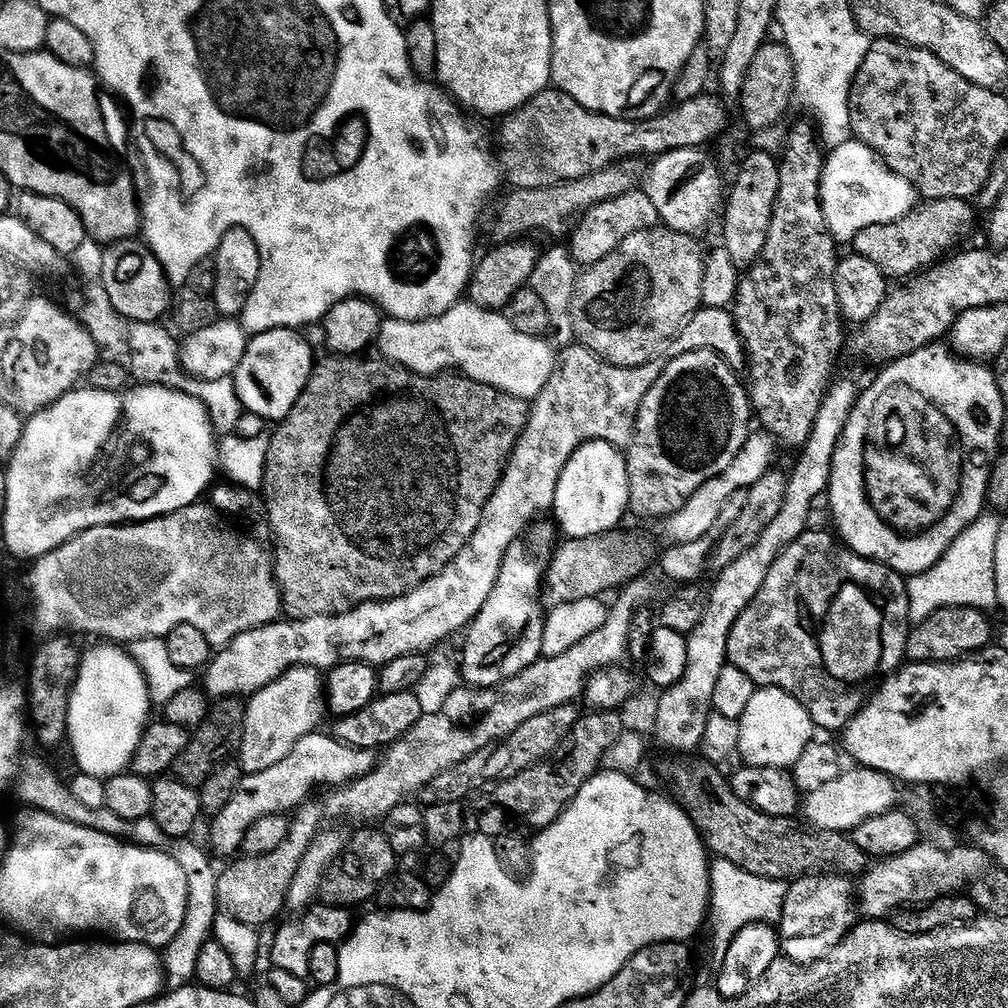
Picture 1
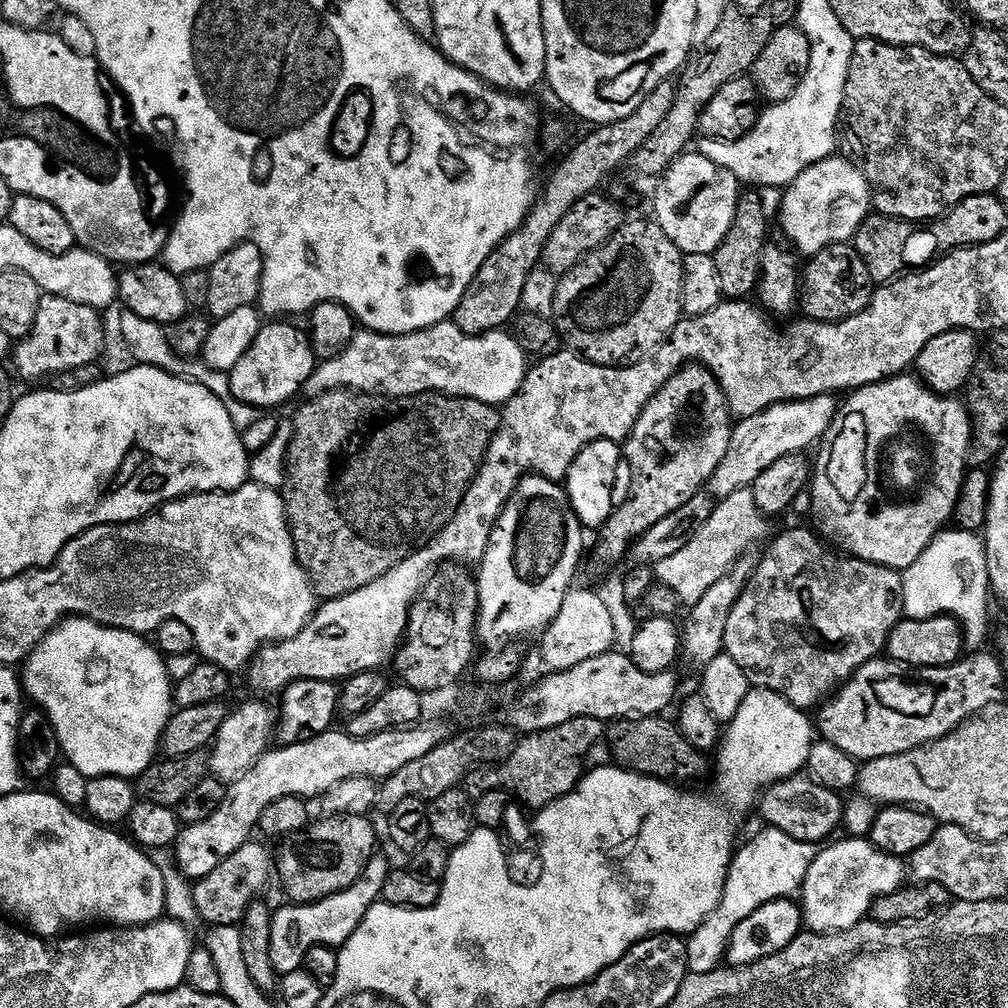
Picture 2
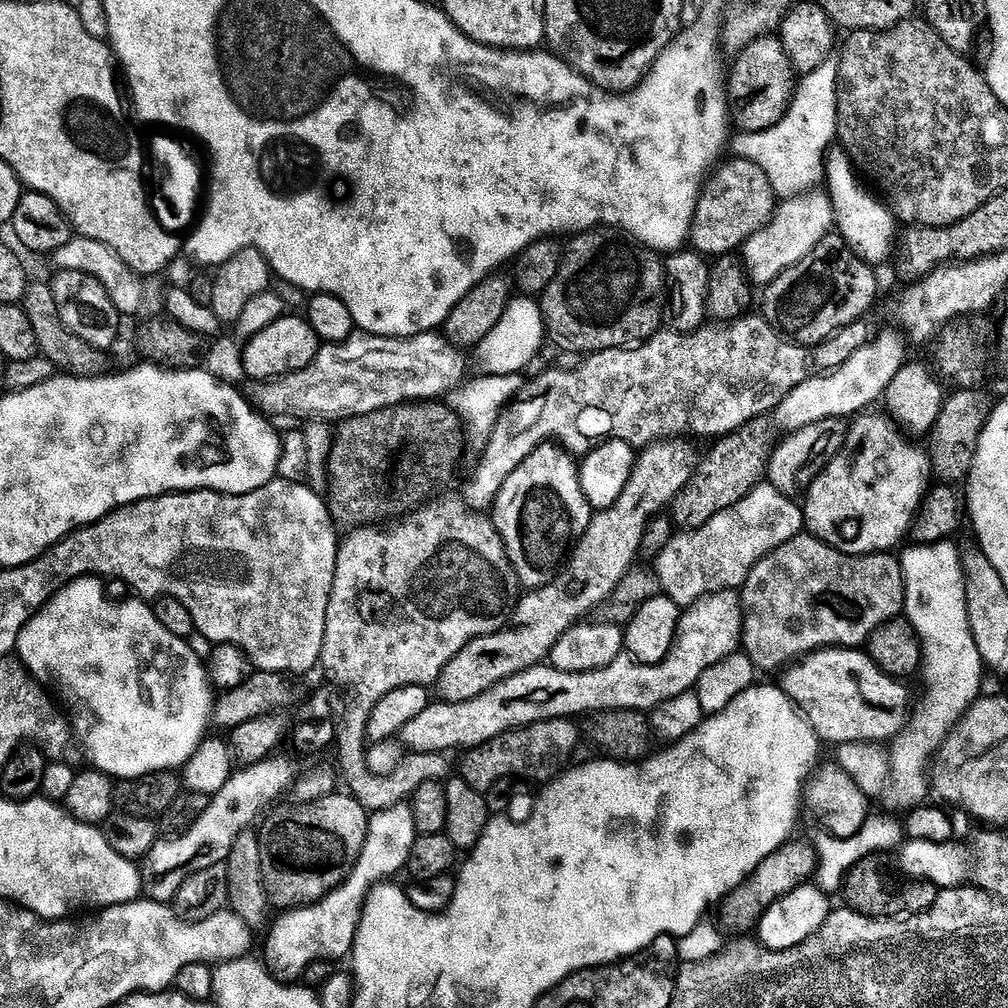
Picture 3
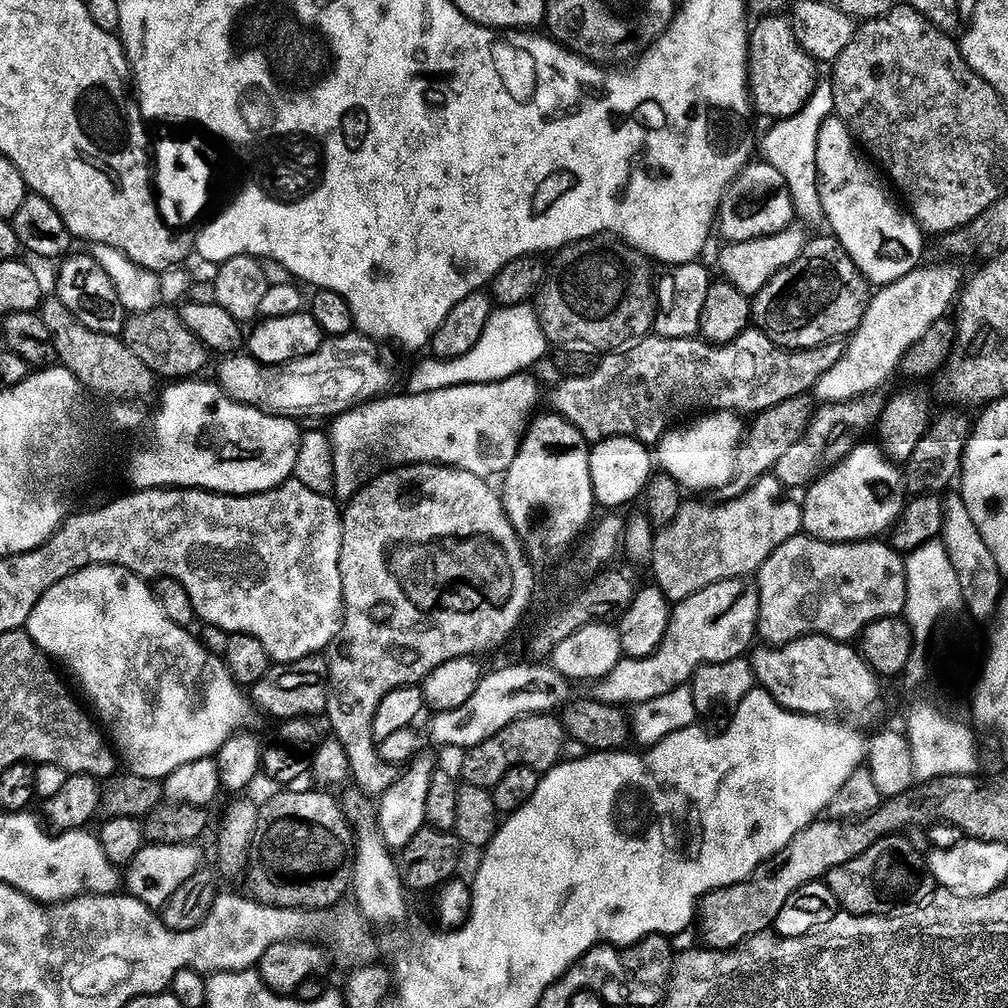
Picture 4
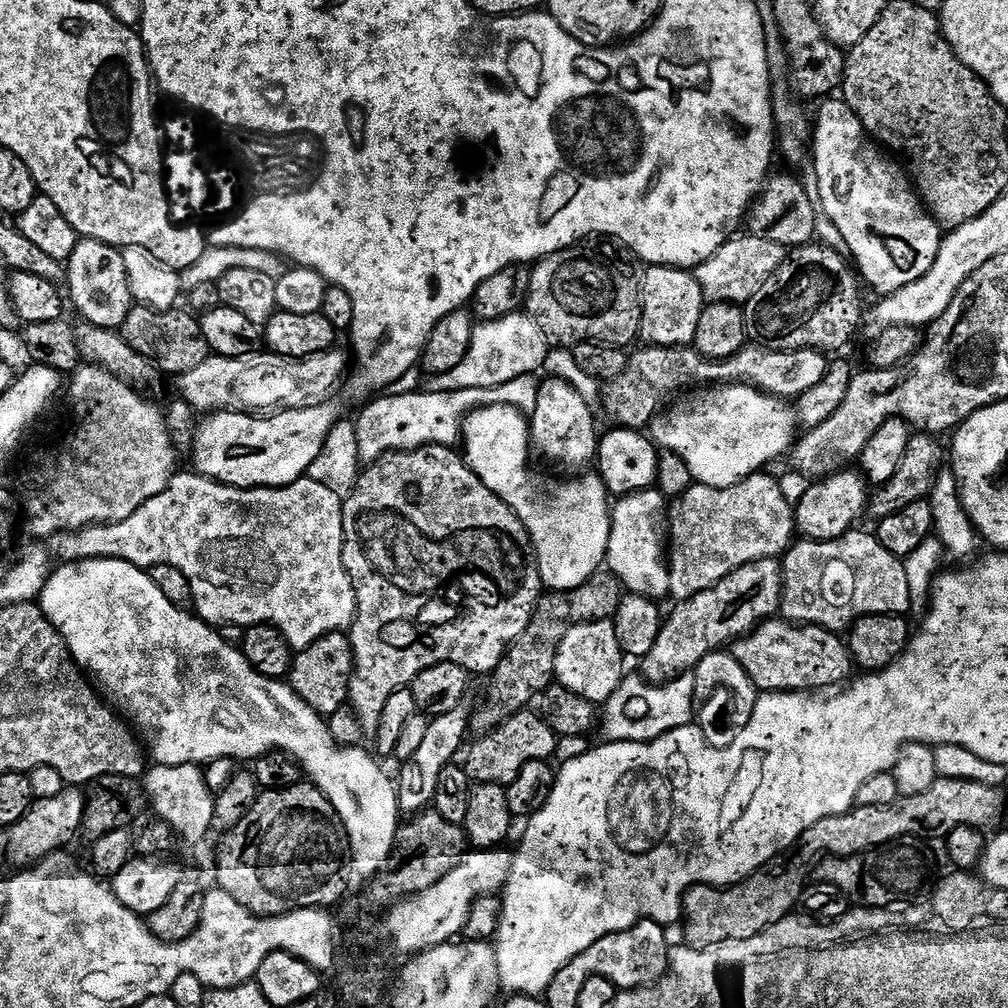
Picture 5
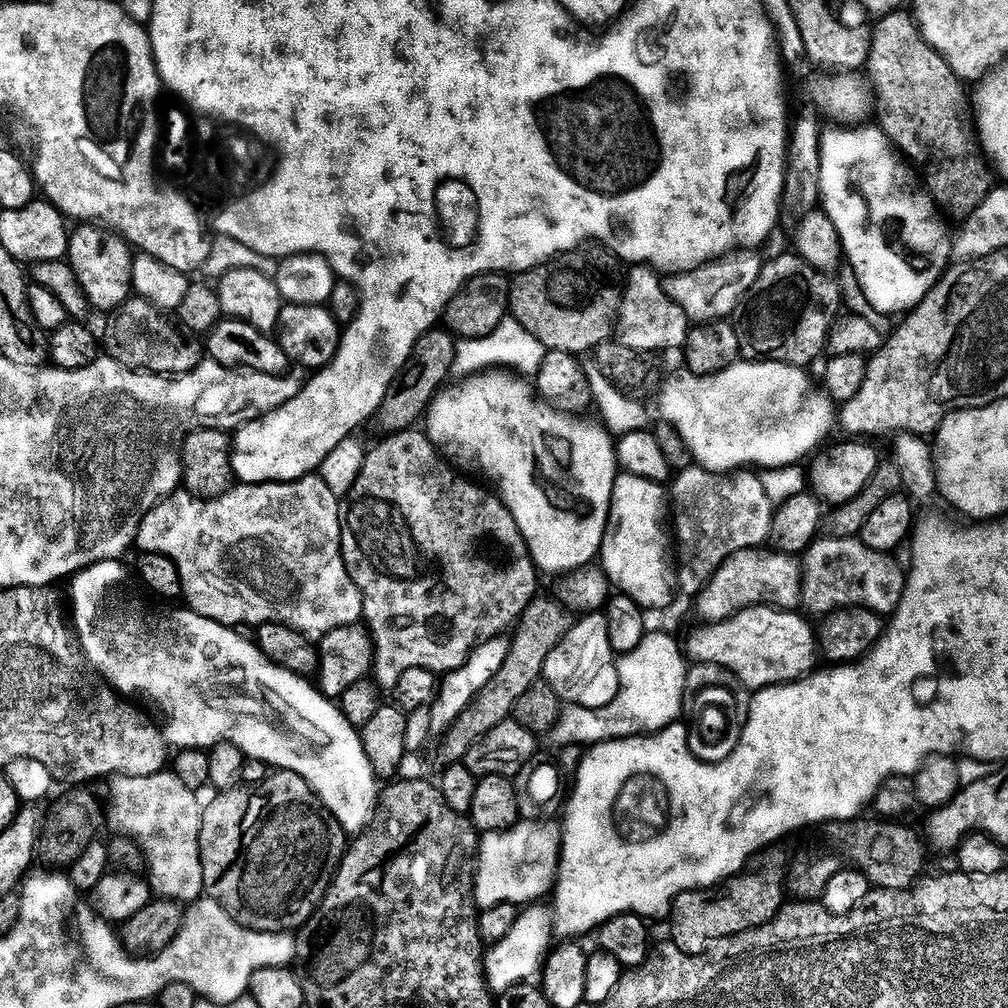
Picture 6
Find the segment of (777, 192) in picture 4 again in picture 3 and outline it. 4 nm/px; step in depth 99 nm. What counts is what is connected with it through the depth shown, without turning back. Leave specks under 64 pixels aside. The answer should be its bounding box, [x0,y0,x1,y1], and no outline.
[690,158,778,258]

